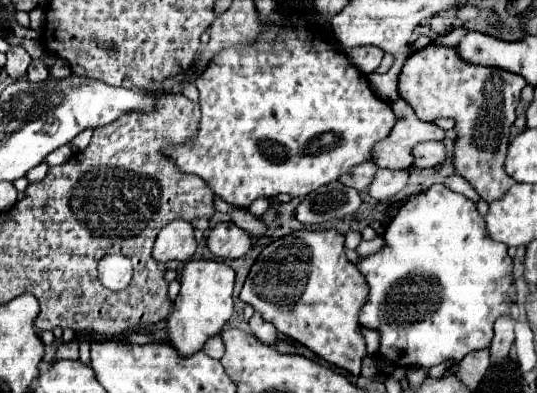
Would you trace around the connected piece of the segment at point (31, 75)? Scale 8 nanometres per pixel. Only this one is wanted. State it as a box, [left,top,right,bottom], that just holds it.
[27,59,49,81]

